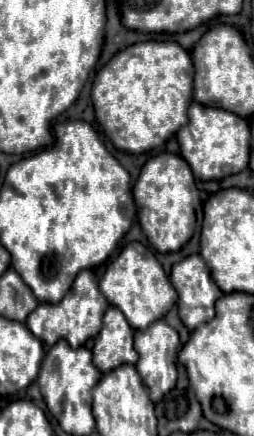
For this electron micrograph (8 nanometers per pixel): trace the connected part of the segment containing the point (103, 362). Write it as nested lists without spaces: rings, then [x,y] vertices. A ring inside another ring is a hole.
[[[116,306],[104,314],[104,326],[94,340],[94,364],[100,372],[110,372],[120,364],[136,364],[138,354],[132,346],[134,330]]]

